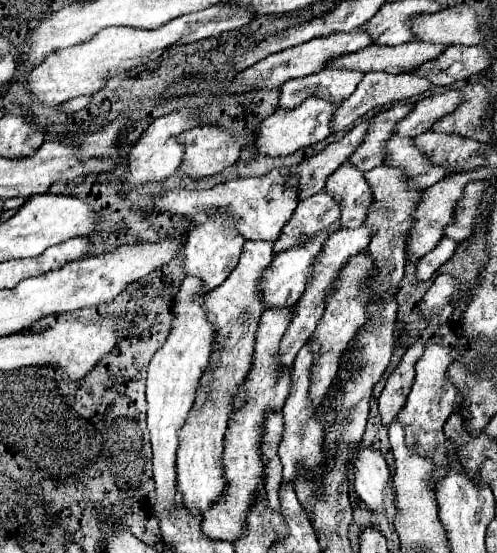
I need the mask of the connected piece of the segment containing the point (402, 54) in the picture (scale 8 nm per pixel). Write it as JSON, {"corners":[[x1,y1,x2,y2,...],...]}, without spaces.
{"corners":[[406,42,400,46,378,46,370,44,366,50,358,50,354,54,342,54,326,62,324,68,340,68,340,70,360,70,360,72,412,72,420,64,436,58,444,46,434,46,426,42]]}

